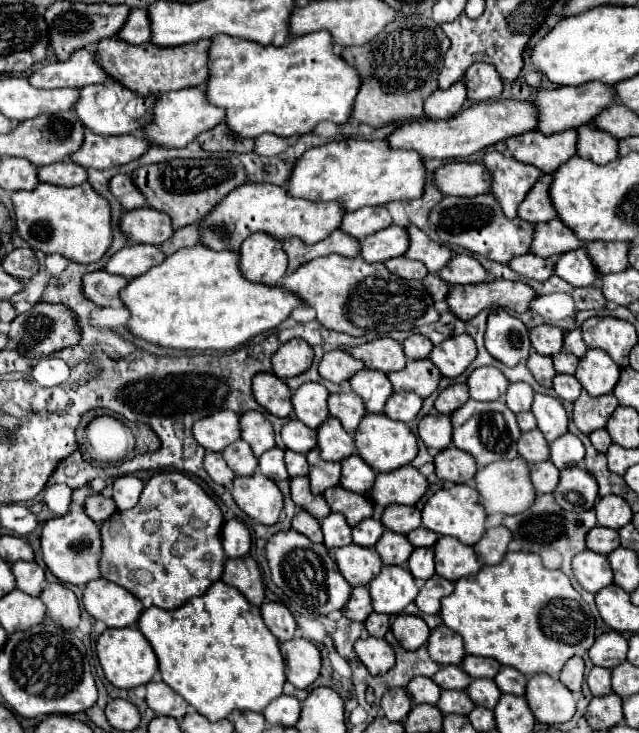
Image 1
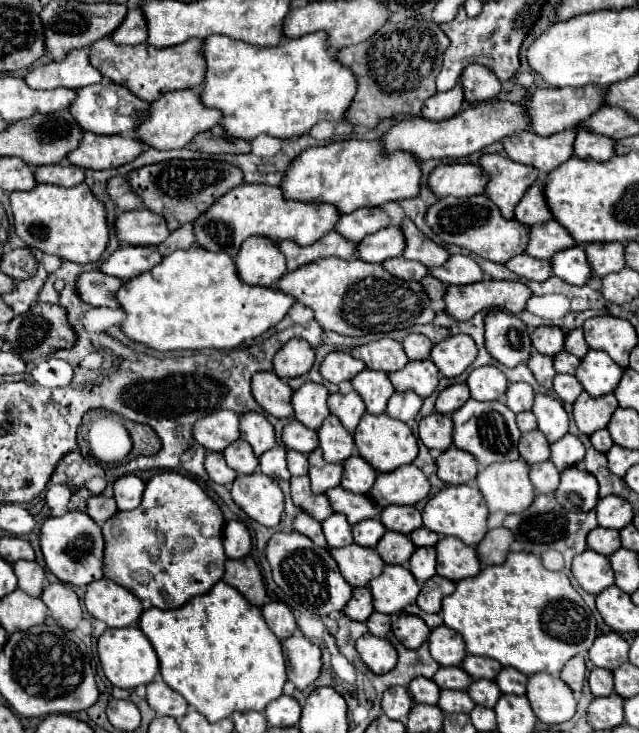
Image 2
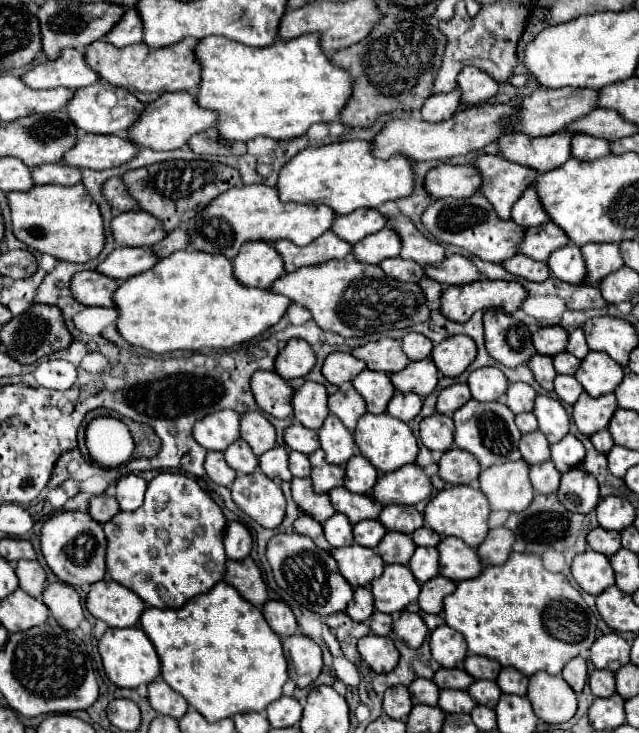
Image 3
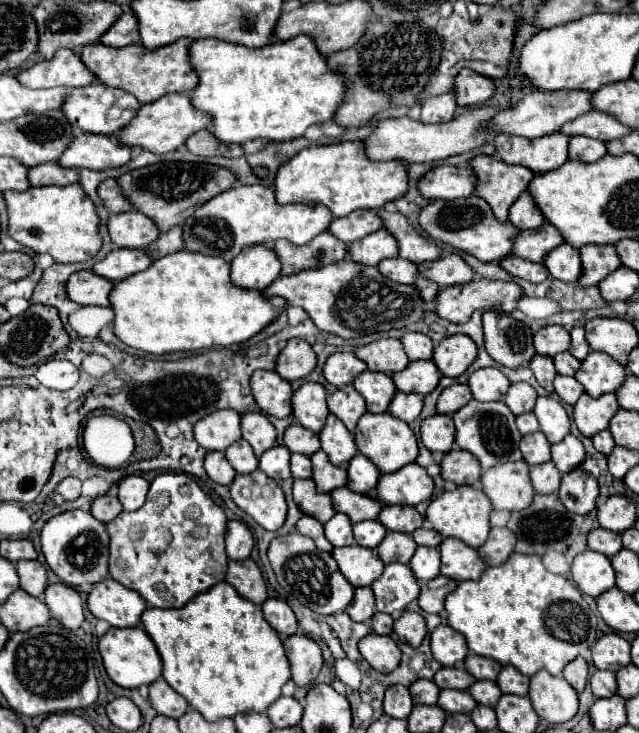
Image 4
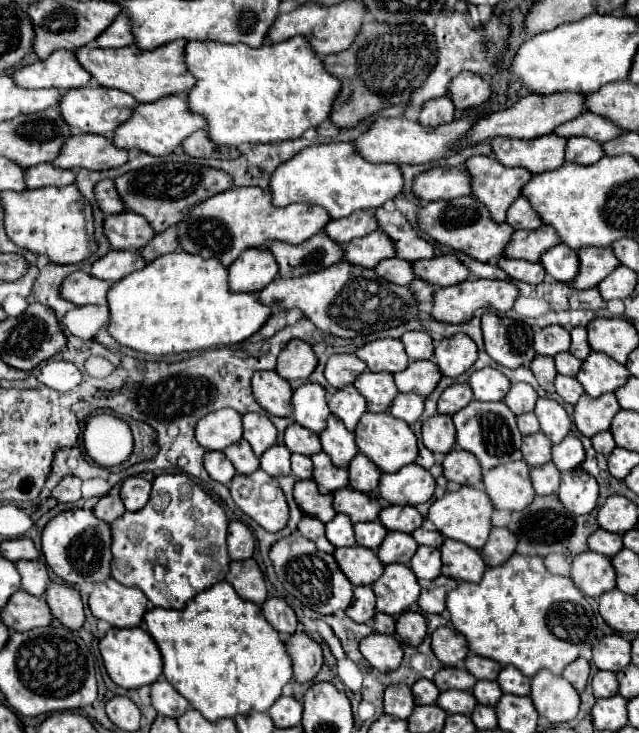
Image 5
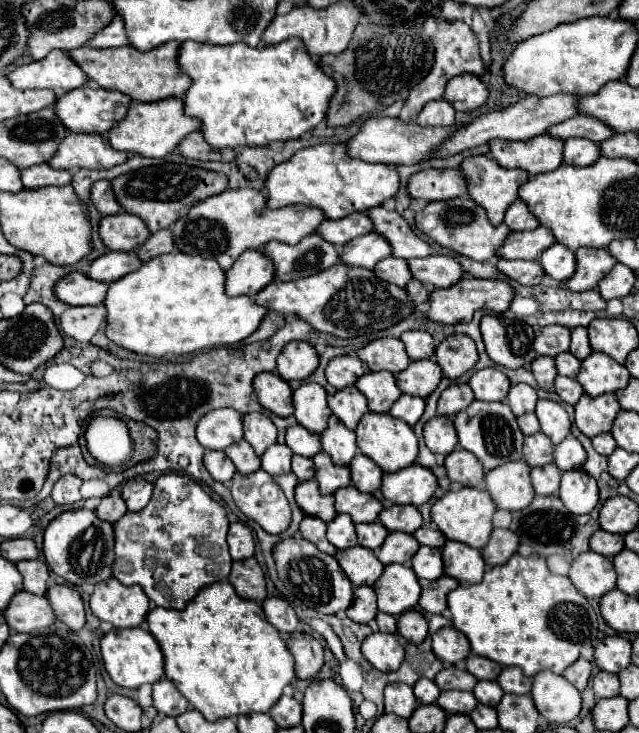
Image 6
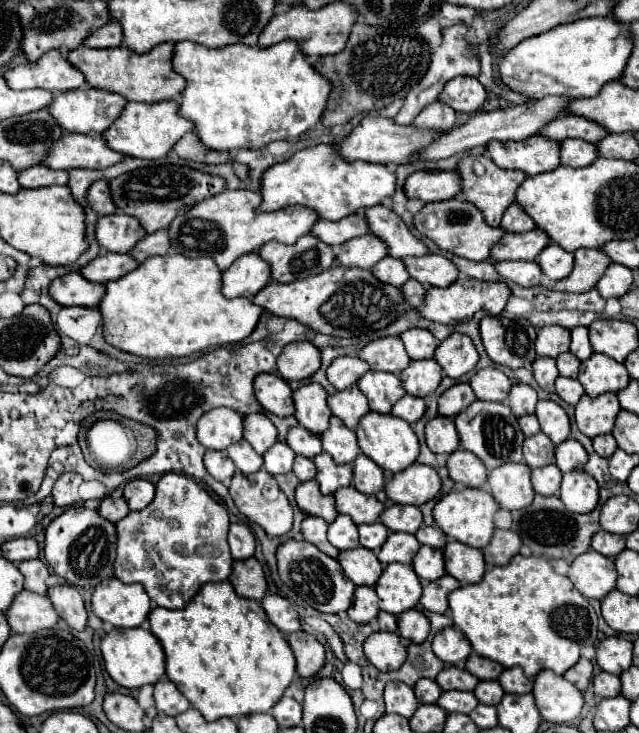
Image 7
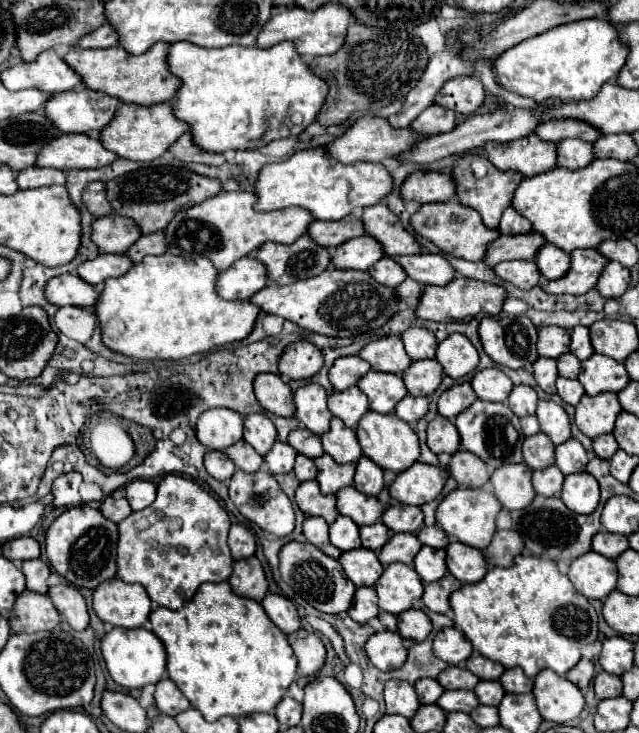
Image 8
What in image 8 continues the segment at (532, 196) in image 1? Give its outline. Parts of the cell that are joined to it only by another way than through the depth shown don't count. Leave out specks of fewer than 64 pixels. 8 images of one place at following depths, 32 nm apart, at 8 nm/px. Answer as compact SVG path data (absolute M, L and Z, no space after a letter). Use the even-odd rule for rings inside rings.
M506 208L498 226L498 232L502 236L518 236L518 234L528 234L532 230L532 224L528 224L528 220L524 220L524 216L520 216L514 208Z

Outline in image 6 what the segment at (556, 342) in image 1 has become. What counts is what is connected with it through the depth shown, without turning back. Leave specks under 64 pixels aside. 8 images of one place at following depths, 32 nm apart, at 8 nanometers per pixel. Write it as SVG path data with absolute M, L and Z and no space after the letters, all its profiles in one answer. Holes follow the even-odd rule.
M544 326L534 340L534 350L540 356L558 356L568 352L570 330L564 326Z

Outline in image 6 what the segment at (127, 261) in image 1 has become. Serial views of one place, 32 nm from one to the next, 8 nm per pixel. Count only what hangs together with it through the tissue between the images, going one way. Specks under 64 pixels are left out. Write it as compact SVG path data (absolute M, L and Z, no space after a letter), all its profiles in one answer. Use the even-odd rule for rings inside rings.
M106 252L90 264L86 276L92 280L110 284L110 282L116 282L122 276L134 272L140 266L142 266L142 262L136 258L134 252Z

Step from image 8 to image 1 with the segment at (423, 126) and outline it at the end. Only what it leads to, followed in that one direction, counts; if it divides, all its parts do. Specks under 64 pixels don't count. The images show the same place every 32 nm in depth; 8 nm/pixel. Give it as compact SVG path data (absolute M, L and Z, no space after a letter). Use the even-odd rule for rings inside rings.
M458 82L448 90L436 90L424 102L424 116L434 120L452 118L462 110L464 102L466 102L466 86L464 82Z

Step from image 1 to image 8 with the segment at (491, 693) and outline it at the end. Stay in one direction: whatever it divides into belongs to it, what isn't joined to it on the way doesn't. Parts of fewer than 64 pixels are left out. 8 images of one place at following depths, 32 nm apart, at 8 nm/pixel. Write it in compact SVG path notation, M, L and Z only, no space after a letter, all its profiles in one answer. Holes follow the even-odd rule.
M480 680L478 686L474 688L474 694L478 696L480 704L488 704L488 706L498 706L500 700L504 698L504 688L500 682L492 682L492 680Z

